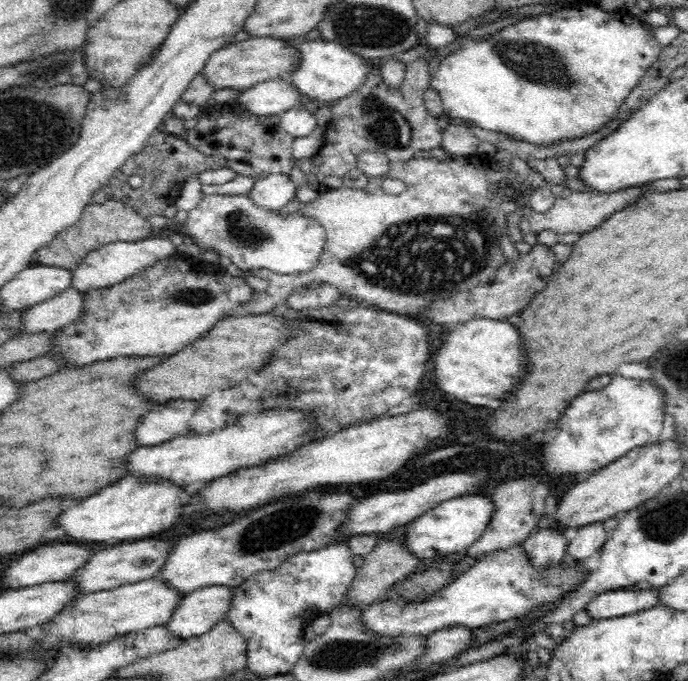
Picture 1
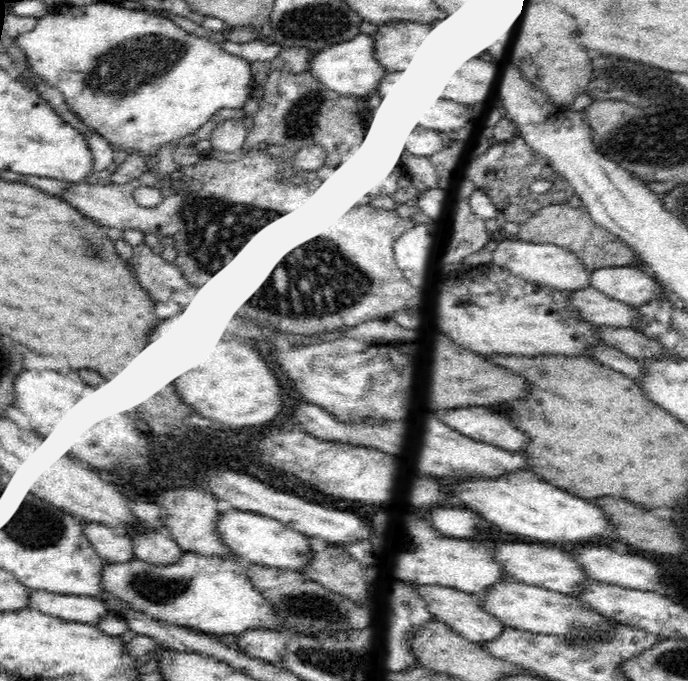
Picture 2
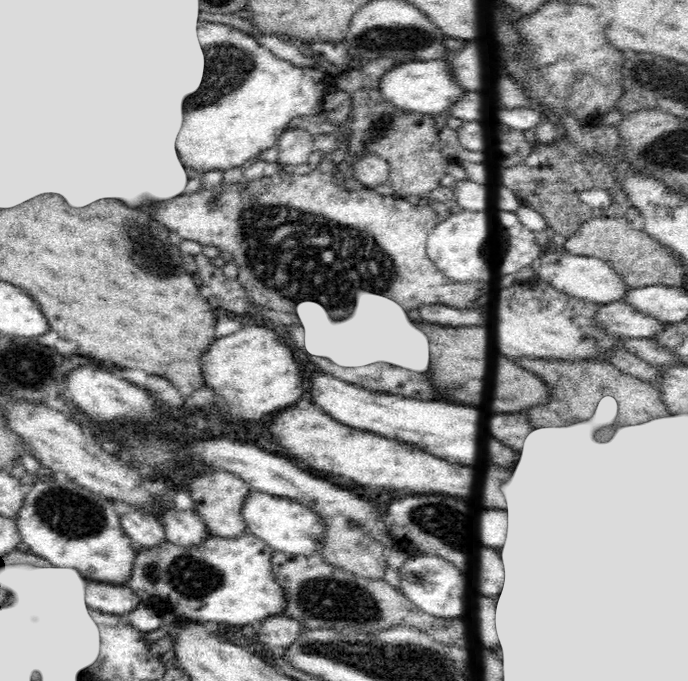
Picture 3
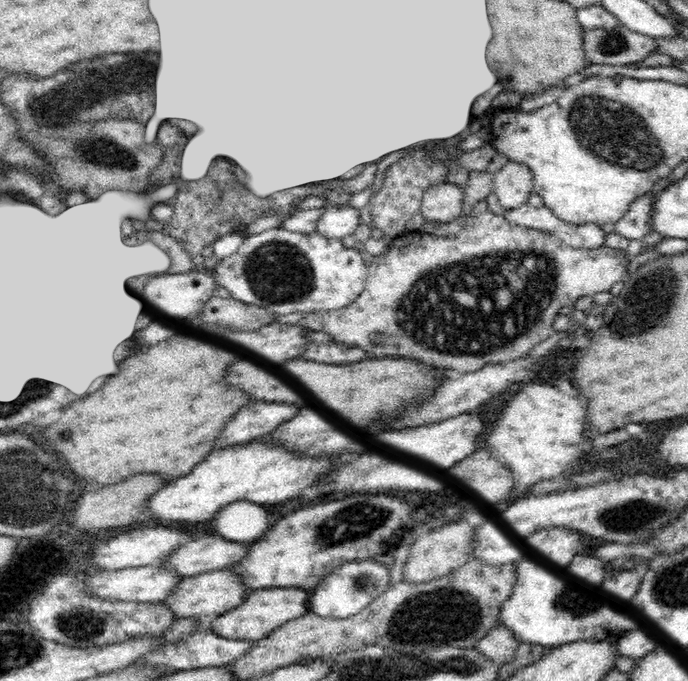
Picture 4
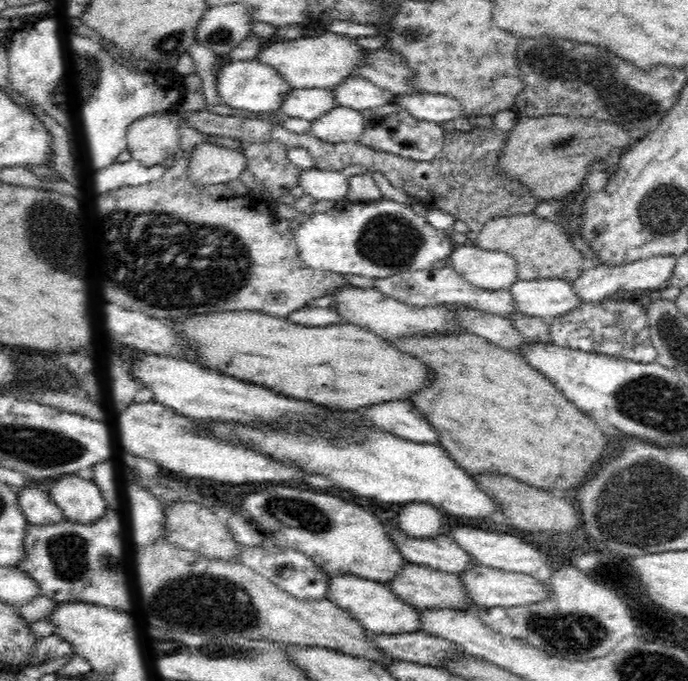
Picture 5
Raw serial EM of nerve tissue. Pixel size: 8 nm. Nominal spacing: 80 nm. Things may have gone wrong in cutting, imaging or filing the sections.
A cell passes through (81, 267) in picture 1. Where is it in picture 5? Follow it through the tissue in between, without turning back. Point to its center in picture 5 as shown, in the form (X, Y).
(490, 270)

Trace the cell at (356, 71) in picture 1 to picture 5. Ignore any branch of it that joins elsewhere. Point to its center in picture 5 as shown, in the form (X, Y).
(249, 85)

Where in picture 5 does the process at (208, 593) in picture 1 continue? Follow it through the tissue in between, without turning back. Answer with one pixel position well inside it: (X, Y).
(372, 605)

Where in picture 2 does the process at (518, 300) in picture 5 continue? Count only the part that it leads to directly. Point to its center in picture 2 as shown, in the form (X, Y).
(629, 286)

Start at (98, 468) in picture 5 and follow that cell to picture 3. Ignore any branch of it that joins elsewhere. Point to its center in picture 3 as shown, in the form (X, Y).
(218, 496)

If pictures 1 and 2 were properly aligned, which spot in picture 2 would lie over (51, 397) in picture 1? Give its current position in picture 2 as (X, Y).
(636, 401)

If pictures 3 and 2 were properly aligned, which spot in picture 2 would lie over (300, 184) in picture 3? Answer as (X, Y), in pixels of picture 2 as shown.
(230, 173)

